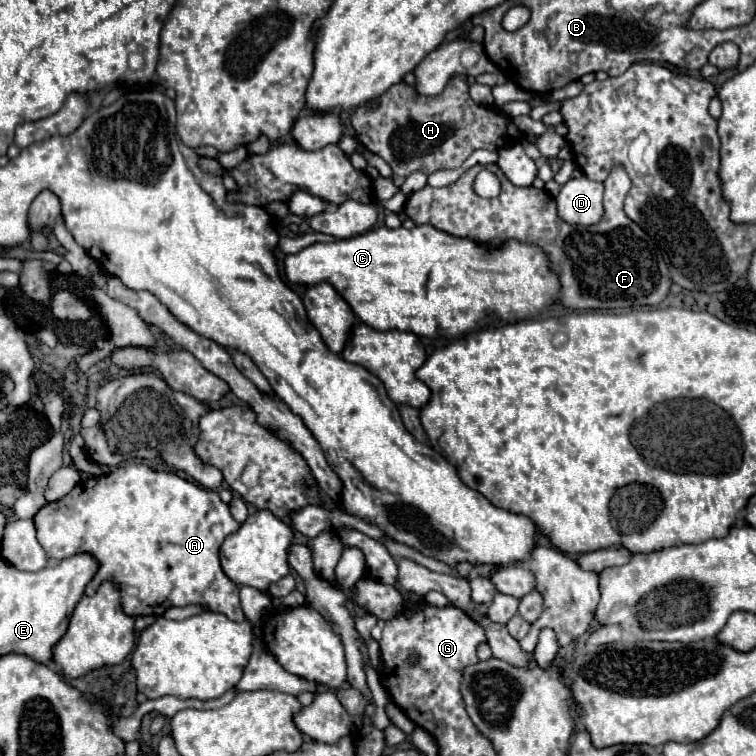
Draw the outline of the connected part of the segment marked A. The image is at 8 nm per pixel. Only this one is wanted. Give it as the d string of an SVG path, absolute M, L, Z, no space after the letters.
M125 464L113 468L105 476L79 482L65 498L45 504L33 518L37 540L49 560L65 560L75 554L91 554L97 562L97 574L87 584L85 594L91 596L103 580L113 578L121 590L121 606L130 616L161 616L167 610L167 600L173 588L173 606L201 604L209 612L225 614L229 620L243 622L239 604L239 588L221 570L219 546L225 536L239 528L229 506L221 502L217 492L199 488L175 474L153 472L145 464Z

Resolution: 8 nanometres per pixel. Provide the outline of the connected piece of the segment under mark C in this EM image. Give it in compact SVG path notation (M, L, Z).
M423 224L423 226L415 226L413 230L407 230L407 228L375 228L375 230L369 230L361 236L355 236L355 238L349 238L349 240L337 240L337 242L317 242L317 244L311 244L307 248L303 248L301 252L297 254L289 254L285 258L285 272L287 272L287 278L289 282L295 282L295 284L319 284L319 282L329 282L351 306L351 310L371 328L375 330L401 330L401 332L413 332L417 336L425 336L425 338L455 338L455 336L461 336L469 330L475 330L479 326L489 326L493 322L517 322L517 320L527 320L527 318L533 318L533 316L539 316L543 312L543 306L553 306L557 304L557 294L559 294L559 288L561 284L557 282L557 274L553 274L553 270L549 270L549 254L545 254L545 250L541 250L539 246L533 246L533 244L525 244L525 242L519 242L519 240L507 240L503 242L501 246L491 246L491 244L481 244L477 240L471 240L471 238L457 238L453 234L447 234L443 230L437 230L429 224Z

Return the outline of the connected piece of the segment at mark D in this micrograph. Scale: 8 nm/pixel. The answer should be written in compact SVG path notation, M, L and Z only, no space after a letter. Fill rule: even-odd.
M587 176L571 178L557 194L559 216L569 224L591 226L603 216L603 184Z

